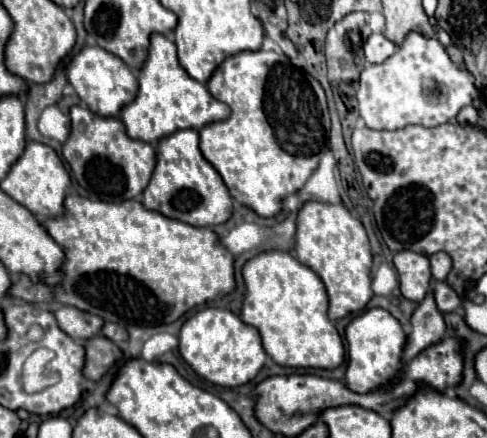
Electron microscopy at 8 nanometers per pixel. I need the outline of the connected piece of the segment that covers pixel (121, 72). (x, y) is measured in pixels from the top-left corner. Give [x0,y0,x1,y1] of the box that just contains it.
[67,46,135,118]

